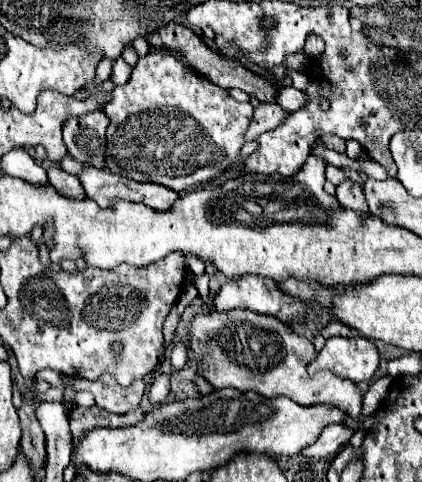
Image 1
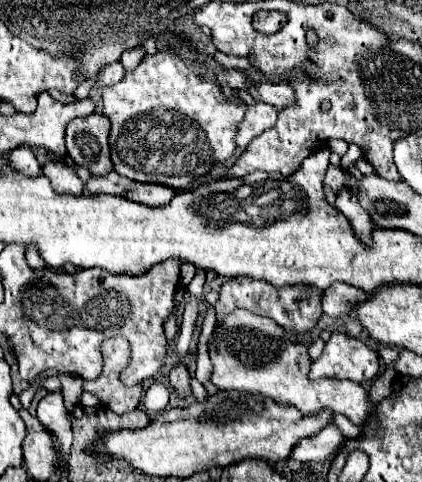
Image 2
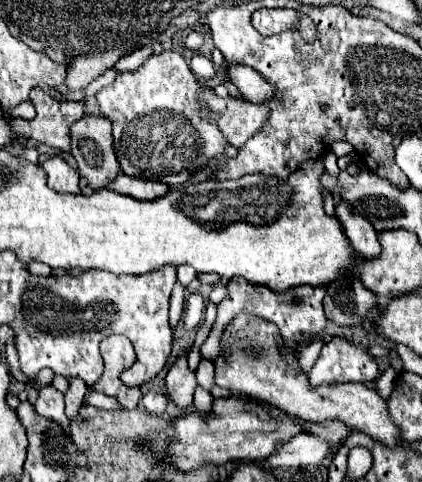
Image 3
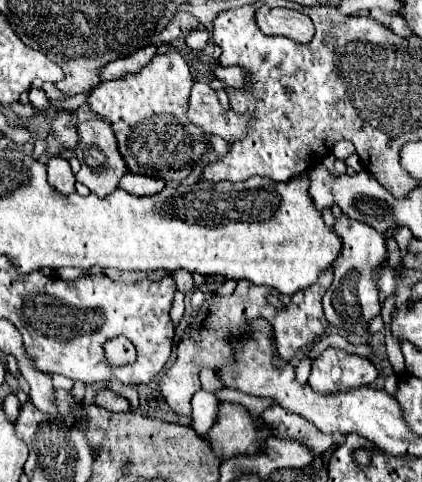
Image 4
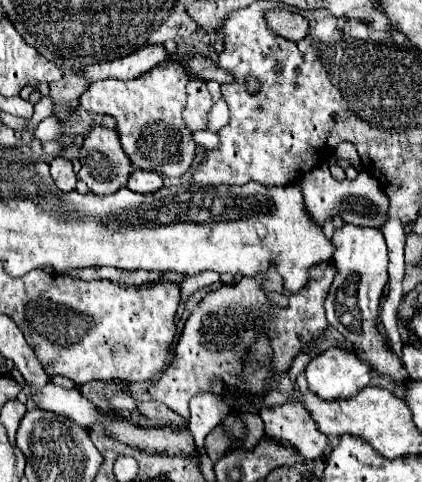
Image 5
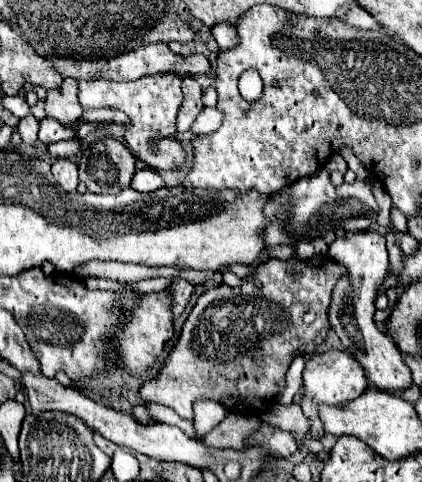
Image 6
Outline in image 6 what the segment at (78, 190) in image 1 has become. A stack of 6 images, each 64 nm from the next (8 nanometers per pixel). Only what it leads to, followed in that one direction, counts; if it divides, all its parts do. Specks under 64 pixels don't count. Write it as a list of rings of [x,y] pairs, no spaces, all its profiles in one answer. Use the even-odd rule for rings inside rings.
[[[58,158],[52,164],[52,174],[66,192],[74,192],[78,186],[78,166],[68,158]]]

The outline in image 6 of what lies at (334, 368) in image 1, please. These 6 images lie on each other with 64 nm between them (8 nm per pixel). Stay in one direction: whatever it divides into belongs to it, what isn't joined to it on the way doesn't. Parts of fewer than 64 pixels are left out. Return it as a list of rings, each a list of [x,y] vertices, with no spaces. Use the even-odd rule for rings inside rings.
[[[328,350],[324,354],[316,354],[310,360],[306,360],[304,368],[304,386],[302,386],[302,402],[300,408],[310,420],[310,436],[314,440],[320,440],[324,436],[324,424],[318,416],[318,406],[320,404],[330,404],[330,406],[342,406],[354,398],[358,398],[368,386],[368,380],[364,376],[364,368],[352,360],[348,352],[340,350]]]

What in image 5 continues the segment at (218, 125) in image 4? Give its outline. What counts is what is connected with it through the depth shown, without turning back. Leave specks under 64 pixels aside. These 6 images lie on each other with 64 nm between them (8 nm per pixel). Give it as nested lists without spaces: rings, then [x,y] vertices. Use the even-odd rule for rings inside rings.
[[[198,78],[188,80],[186,92],[188,92],[188,102],[182,112],[182,120],[184,120],[186,128],[190,128],[190,130],[204,130],[208,110],[212,108],[212,100],[206,90],[206,84]]]

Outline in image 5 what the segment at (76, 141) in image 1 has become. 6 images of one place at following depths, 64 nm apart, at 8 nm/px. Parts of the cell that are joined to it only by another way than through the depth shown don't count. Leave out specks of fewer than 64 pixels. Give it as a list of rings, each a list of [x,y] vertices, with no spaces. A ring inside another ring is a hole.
[[[96,126],[92,128],[86,138],[84,138],[84,146],[80,150],[80,172],[78,172],[78,178],[82,182],[88,184],[90,192],[98,194],[98,196],[104,196],[104,194],[114,194],[116,190],[124,188],[126,186],[126,180],[128,176],[132,174],[132,162],[128,158],[128,154],[122,150],[120,146],[120,140],[118,140],[118,134],[110,128],[104,128],[104,126]]]

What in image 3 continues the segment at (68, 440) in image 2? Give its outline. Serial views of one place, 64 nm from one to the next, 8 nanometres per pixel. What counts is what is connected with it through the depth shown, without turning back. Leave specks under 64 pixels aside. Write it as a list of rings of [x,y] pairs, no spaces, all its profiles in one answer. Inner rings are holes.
[[[28,378],[34,388],[38,390],[38,400],[36,400],[36,412],[40,412],[40,416],[48,418],[48,420],[56,420],[66,432],[68,432],[68,416],[64,414],[64,396],[54,390],[52,384],[48,386],[36,386],[36,378]]]

